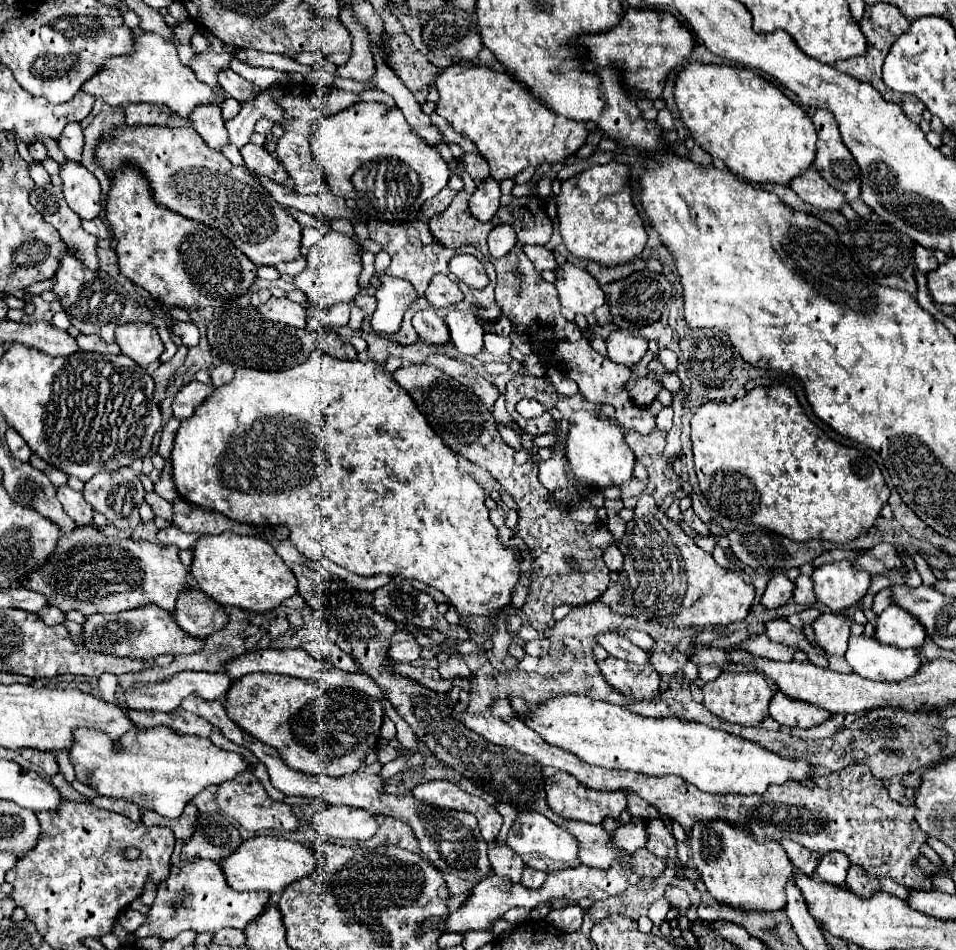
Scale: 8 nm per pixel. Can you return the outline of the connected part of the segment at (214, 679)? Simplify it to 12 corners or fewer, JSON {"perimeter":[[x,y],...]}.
{"perimeter":[[184,671],[122,691],[130,709],[174,711],[190,697],[224,699],[228,673]]}

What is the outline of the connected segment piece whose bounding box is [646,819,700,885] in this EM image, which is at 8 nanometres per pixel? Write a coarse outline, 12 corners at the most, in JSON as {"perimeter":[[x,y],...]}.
{"perimeter":[[662,819],[648,821],[646,849],[682,873],[692,885],[698,871],[680,867],[676,839]]}

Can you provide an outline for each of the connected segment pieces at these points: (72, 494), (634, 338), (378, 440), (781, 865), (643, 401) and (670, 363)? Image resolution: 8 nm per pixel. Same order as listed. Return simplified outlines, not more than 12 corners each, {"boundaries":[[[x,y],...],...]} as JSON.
{"boundaries":[[[58,487],[56,497],[78,527],[92,523],[80,491]],[[637,332],[608,335],[608,359],[634,367],[648,343]],[[322,351],[180,423],[184,501],[510,605],[524,553],[410,395]],[[728,821],[692,827],[692,863],[732,907],[786,905],[778,841]],[[656,375],[630,379],[626,393],[638,407],[648,407],[664,387]],[[660,349],[658,359],[668,371],[676,371],[676,353]]]}

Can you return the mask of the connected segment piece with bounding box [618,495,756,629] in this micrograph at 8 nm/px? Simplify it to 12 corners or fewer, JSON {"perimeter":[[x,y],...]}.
{"perimeter":[[640,495],[620,541],[638,611],[730,625],[754,587]]}

